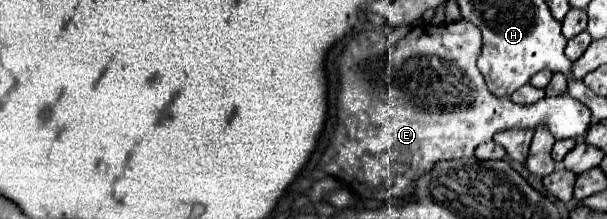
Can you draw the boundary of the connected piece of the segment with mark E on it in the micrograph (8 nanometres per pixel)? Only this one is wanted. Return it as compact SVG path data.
M461 19L461 21L453 21L453 23L443 23L443 25L417 25L413 27L407 37L399 39L395 45L387 45L385 41L385 35L379 35L375 31L365 31L365 33L355 33L347 45L341 49L341 53L337 55L335 63L337 63L337 103L335 103L335 113L337 113L337 123L333 127L333 137L329 139L329 145L327 149L323 151L321 159L319 159L319 169L323 169L325 173L345 181L347 185L355 187L355 195L359 199L369 199L369 201L385 201L389 197L393 199L403 199L403 197L411 197L413 191L415 191L415 179L419 177L419 173L427 173L437 161L443 161L443 159L461 159L463 155L465 157L471 157L475 147L479 143L485 143L485 141L491 141L493 135L497 131L505 131L505 129L535 129L537 125L547 125L551 135L555 139L583 139L589 125L591 125L591 111L577 99L573 99L571 95L565 95L565 97L543 97L541 101L533 103L533 105L517 105L513 101L509 101L509 97L495 97L489 89L487 89L487 83L481 75L481 71L477 69L477 57L481 53L481 31L471 25L469 21Z

